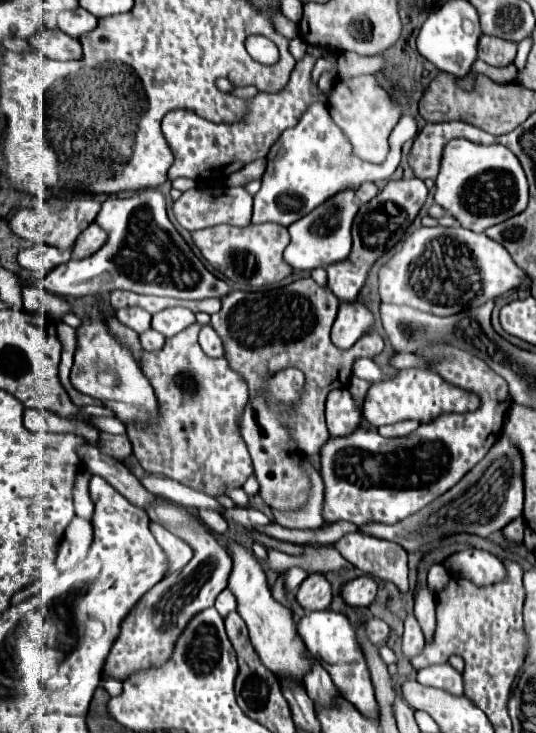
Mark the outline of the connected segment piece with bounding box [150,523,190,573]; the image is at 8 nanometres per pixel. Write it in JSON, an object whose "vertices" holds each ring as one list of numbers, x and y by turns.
{"vertices":[[150,523,150,531,154,533,158,545,164,549,168,557,168,573,180,571,190,561,190,547,158,523]]}

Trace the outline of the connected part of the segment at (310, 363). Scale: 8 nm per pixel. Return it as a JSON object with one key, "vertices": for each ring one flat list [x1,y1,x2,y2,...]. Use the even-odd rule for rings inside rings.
{"vertices":[[308,277,308,279,298,279,298,281,290,283,288,287,280,287,280,289,266,289,266,291,256,291,256,293,252,293,252,291,232,291,230,295,226,295,222,299,222,309,218,313,214,313,212,321,210,321,212,329,218,333,218,337,224,343,230,367,238,369,238,373,246,379,246,383,250,387,250,395,258,391,258,385,262,385,262,379,266,375,276,373,284,367,296,367,306,375,306,391,302,395,298,411,288,421,290,421,292,433,296,435,298,445,302,447,304,453,308,453,312,457,312,461,318,461,318,453,320,453,322,445,326,445,326,441,330,439,326,419,324,419,326,395,332,389,340,389,340,387,348,385,356,359,360,359,360,357,372,359,372,357,380,355,382,349,384,349,384,341,376,333,366,333,358,341,358,345,348,349,348,351,338,349,330,341,330,329,332,329,332,323,336,319,338,305,340,305,340,301,326,287,320,287,312,277]]}

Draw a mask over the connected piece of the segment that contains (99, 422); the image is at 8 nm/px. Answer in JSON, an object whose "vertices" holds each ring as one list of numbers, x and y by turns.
{"vertices":[[92,417,90,421,94,423,94,427,98,431,106,431,106,433,126,433,126,427,122,427,122,423,116,421,116,417]]}

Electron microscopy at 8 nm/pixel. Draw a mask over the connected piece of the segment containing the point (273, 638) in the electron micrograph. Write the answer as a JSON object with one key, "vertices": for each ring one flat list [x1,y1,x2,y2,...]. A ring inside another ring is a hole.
{"vertices":[[230,543,230,553,234,559,234,569,228,581,228,589,234,593,236,603,238,603,238,613,240,617,246,621,248,631,250,631,250,641,256,649,256,653,260,655,262,663,276,675,292,675,302,679,302,675,306,673,306,657,302,655,302,651,306,651,302,639,296,633,296,625,292,619,292,613,282,607,278,601,274,601,272,593,270,593,270,585,266,581,266,573,262,563,256,559,256,555,246,549,240,543]]}

